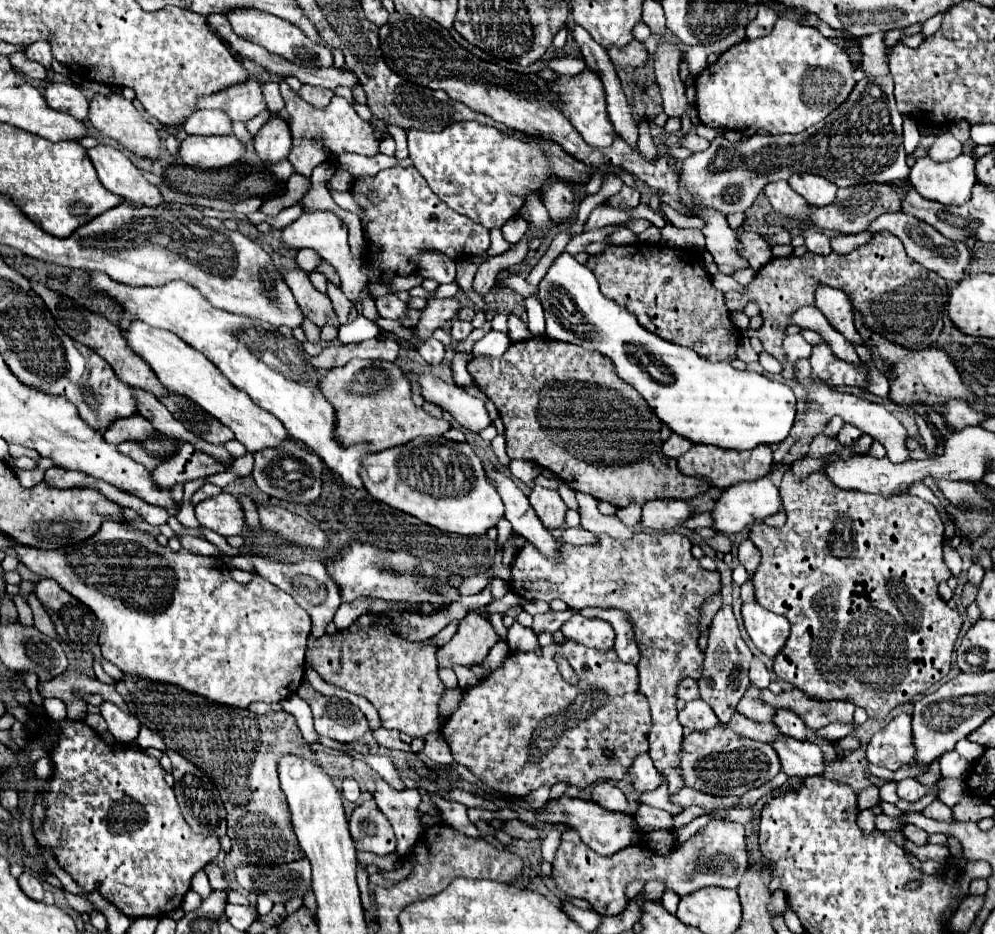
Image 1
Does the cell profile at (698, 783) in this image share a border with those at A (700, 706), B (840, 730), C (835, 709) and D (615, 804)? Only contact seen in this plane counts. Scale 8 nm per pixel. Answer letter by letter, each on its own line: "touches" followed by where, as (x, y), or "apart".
A: touches (702, 730)
B: apart
C: apart
D: apart

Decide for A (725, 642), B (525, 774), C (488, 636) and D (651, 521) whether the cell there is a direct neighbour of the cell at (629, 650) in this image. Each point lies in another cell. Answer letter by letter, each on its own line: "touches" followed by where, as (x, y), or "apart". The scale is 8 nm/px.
A: apart
B: touches (621, 660)
C: apart
D: apart

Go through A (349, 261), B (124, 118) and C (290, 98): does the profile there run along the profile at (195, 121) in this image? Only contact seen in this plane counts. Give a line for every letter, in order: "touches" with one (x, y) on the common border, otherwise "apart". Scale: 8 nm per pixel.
A: apart
B: apart
C: apart

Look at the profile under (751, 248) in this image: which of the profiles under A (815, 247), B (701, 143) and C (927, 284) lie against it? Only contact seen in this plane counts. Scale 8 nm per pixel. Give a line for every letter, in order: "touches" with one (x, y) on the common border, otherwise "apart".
A: apart
B: apart
C: touches (764, 265)

